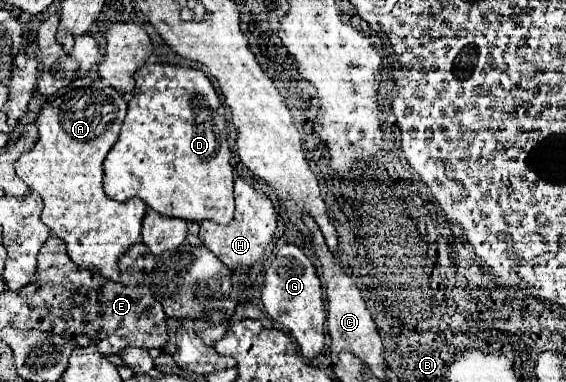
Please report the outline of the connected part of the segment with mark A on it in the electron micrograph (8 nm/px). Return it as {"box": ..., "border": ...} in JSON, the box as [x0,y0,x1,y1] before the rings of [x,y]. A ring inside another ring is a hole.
{"box":[16,79,146,279],"border":[[[74,79],[68,83],[64,89],[60,89],[52,101],[48,101],[38,119],[38,141],[34,149],[26,151],[20,155],[16,161],[16,173],[26,185],[36,191],[42,197],[44,209],[42,209],[42,223],[50,227],[50,231],[60,237],[66,243],[70,259],[88,271],[96,271],[108,279],[118,279],[118,259],[120,255],[134,243],[140,241],[140,231],[142,231],[142,217],[146,213],[146,205],[142,199],[132,199],[126,203],[112,201],[106,197],[102,189],[102,163],[116,143],[124,115],[126,115],[126,99],[114,91],[114,87],[100,85],[100,79]]]}

